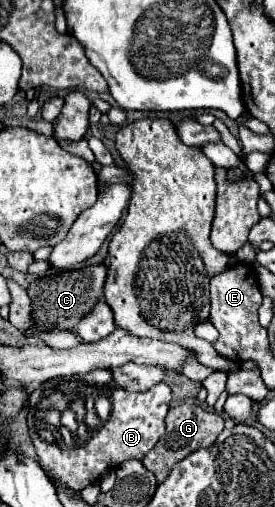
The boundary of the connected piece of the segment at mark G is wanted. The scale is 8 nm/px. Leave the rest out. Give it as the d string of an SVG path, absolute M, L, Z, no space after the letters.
M176 405L168 411L166 417L166 433L164 437L160 437L160 441L154 445L154 449L150 449L144 455L142 465L148 467L148 471L152 471L156 475L158 481L164 481L172 469L174 463L182 461L186 455L190 455L192 451L200 449L200 447L210 447L214 445L214 439L218 437L218 433L224 429L224 419L222 415L214 413L214 411L206 411L200 405Z

